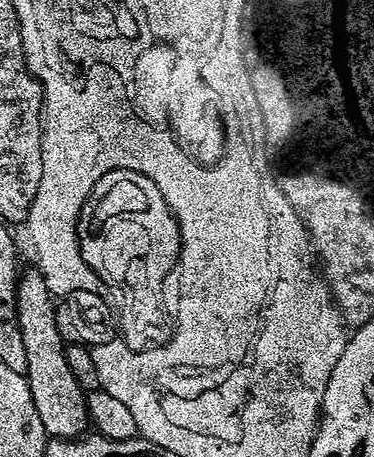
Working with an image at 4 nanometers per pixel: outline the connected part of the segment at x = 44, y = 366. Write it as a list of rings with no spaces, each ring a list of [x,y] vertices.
[[[37,267],[23,271],[16,290],[16,318],[20,326],[20,338],[24,338],[24,354],[28,354],[25,370],[26,381],[32,390],[32,402],[36,402],[36,414],[44,422],[47,437],[59,440],[77,438],[87,431],[86,393],[80,382],[72,378],[72,369],[66,357],[67,343],[56,326],[56,300],[51,296],[44,278]]]

